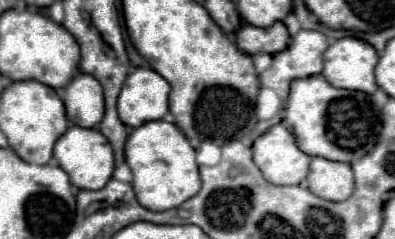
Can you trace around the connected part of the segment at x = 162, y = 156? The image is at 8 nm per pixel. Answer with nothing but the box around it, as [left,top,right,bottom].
[126,120,200,210]

